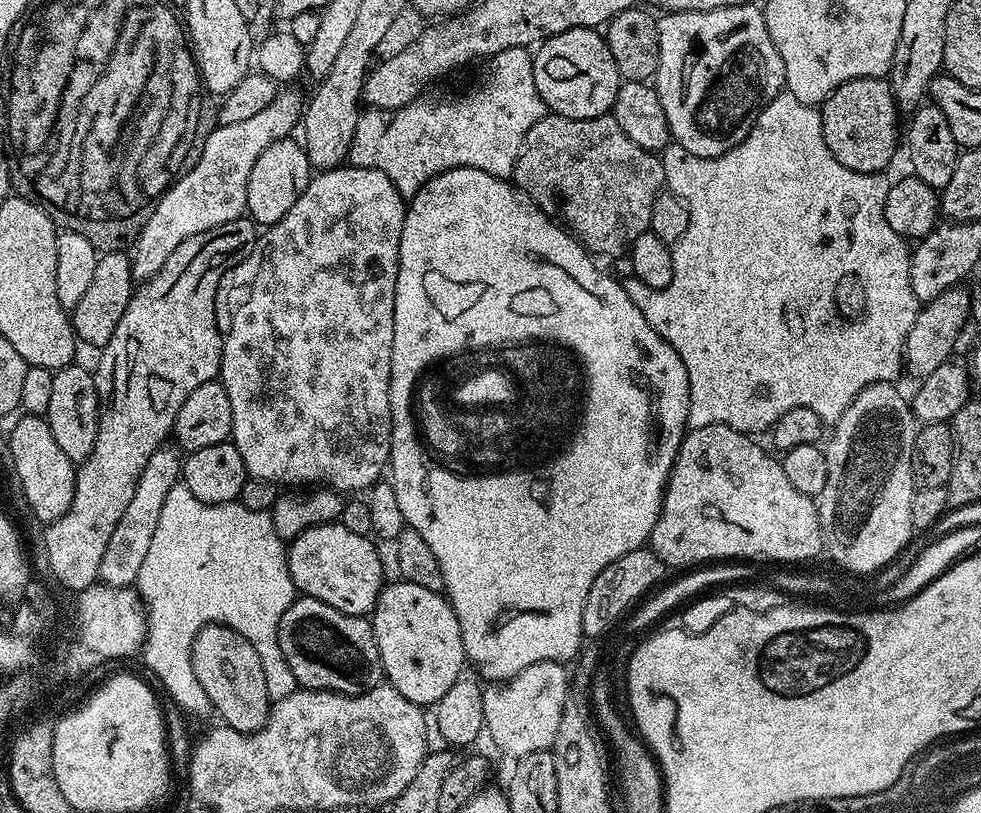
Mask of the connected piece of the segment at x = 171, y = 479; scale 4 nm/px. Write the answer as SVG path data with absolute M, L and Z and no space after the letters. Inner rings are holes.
M163 444L150 456L147 466L142 470L142 476L135 487L134 498L126 506L126 513L114 528L109 545L102 556L99 567L99 579L112 588L131 587L137 578L138 570L142 568L143 559L150 550L151 539L154 538L155 527L158 526L159 515L166 495L170 494L175 483L182 474L183 455L181 449L174 444Z

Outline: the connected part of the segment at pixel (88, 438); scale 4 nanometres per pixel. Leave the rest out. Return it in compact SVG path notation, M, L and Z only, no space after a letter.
M80 362L67 364L65 368L53 371L54 387L50 393L50 406L46 419L54 442L64 451L66 458L79 466L94 450L94 438L98 438L98 418L100 417L100 399L96 389L96 377L80 365Z

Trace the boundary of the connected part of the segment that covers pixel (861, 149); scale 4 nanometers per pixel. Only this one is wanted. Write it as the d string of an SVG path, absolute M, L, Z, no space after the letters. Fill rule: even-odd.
M867 76L846 82L829 94L819 113L826 146L842 166L855 172L885 171L896 152L896 139L902 136L901 113L887 79Z

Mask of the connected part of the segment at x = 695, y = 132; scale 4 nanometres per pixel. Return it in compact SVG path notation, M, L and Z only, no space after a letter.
M752 2L718 10L664 12L659 17L658 70L654 87L666 110L672 140L698 158L714 158L738 146L750 134L758 114L778 93L785 91L782 58L766 30L763 11Z

